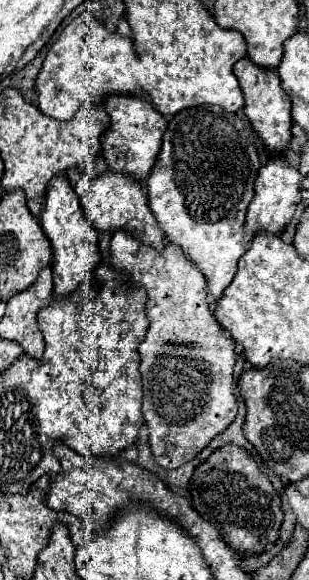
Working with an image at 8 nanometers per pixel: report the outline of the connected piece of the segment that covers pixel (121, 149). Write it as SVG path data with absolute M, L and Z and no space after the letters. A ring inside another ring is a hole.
M109 95L105 97L105 111L111 117L111 127L101 137L103 157L113 171L129 173L135 179L145 179L151 171L157 153L161 149L161 139L167 129L167 119L151 103L135 95Z

